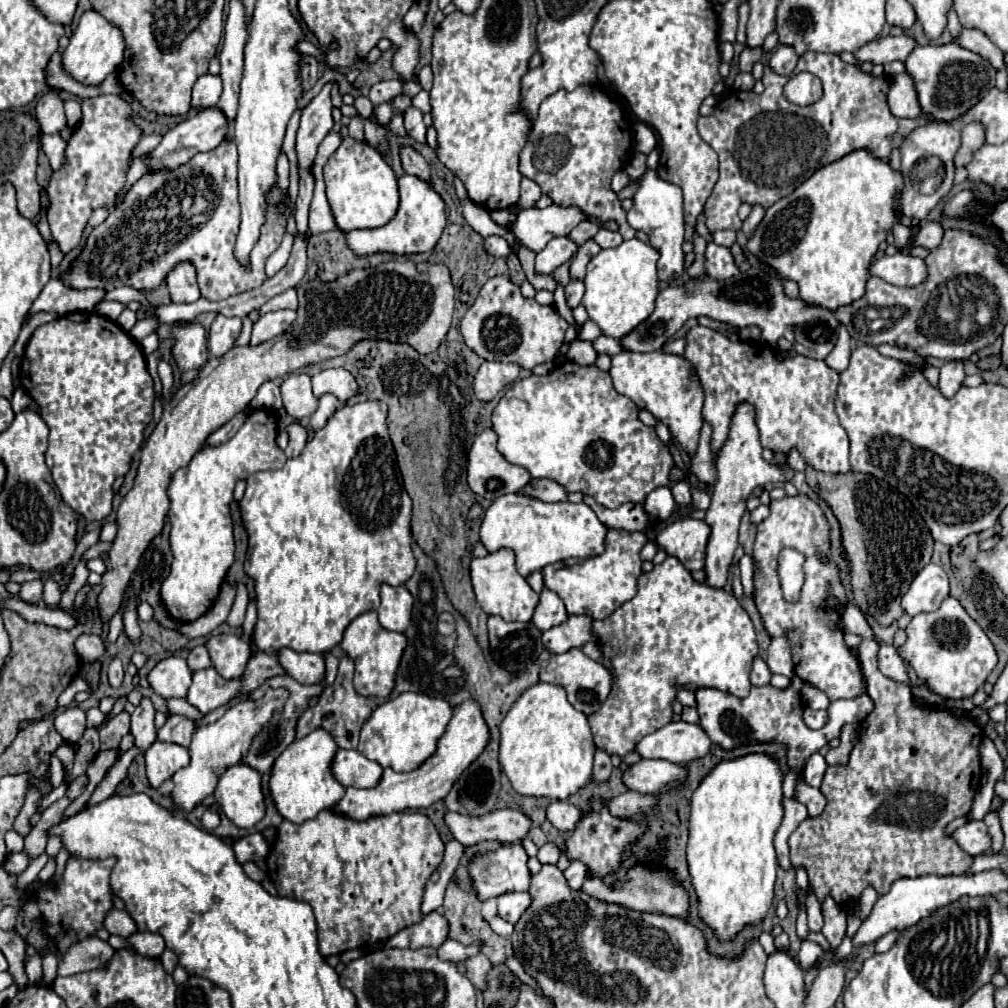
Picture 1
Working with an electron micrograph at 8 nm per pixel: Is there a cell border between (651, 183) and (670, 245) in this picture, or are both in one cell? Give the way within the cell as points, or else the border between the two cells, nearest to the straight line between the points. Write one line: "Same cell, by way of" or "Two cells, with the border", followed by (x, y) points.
Same cell, by way of (670, 240)

